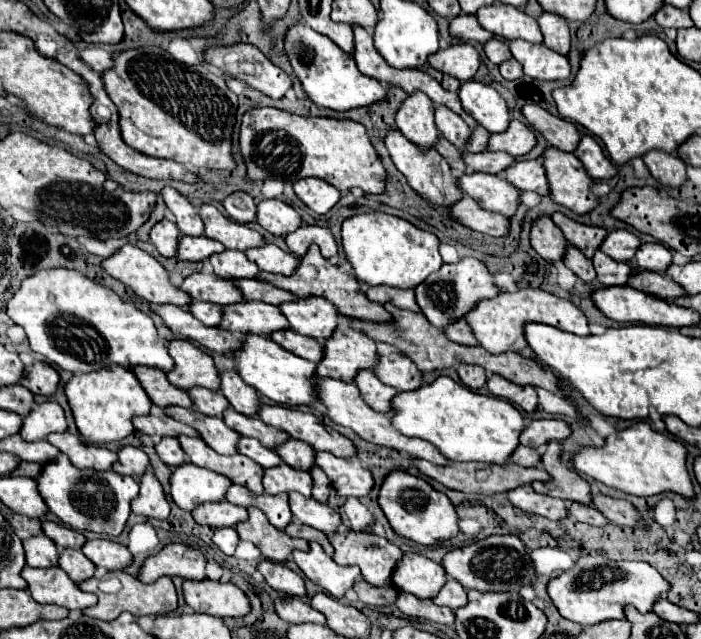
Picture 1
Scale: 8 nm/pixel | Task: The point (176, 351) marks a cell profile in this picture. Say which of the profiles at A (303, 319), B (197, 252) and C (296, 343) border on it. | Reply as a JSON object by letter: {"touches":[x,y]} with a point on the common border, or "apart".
{"A":"apart","B":"apart","C":"apart"}

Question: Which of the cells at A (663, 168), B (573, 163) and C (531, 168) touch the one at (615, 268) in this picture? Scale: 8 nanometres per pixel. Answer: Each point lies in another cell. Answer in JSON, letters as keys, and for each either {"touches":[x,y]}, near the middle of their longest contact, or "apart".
{"A":"apart","B":"apart","C":"apart"}

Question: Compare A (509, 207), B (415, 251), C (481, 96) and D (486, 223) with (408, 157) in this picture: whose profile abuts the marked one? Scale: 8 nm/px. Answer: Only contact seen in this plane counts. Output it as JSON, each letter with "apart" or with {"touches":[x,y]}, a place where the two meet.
{"A":{"touches":[459,187]},"B":"apart","C":"apart","D":{"touches":[455,201]}}

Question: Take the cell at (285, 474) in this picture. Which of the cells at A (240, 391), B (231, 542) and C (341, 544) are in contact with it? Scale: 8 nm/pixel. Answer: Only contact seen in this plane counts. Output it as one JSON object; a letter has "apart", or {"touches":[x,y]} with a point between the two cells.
{"A":"apart","B":"apart","C":"apart"}

